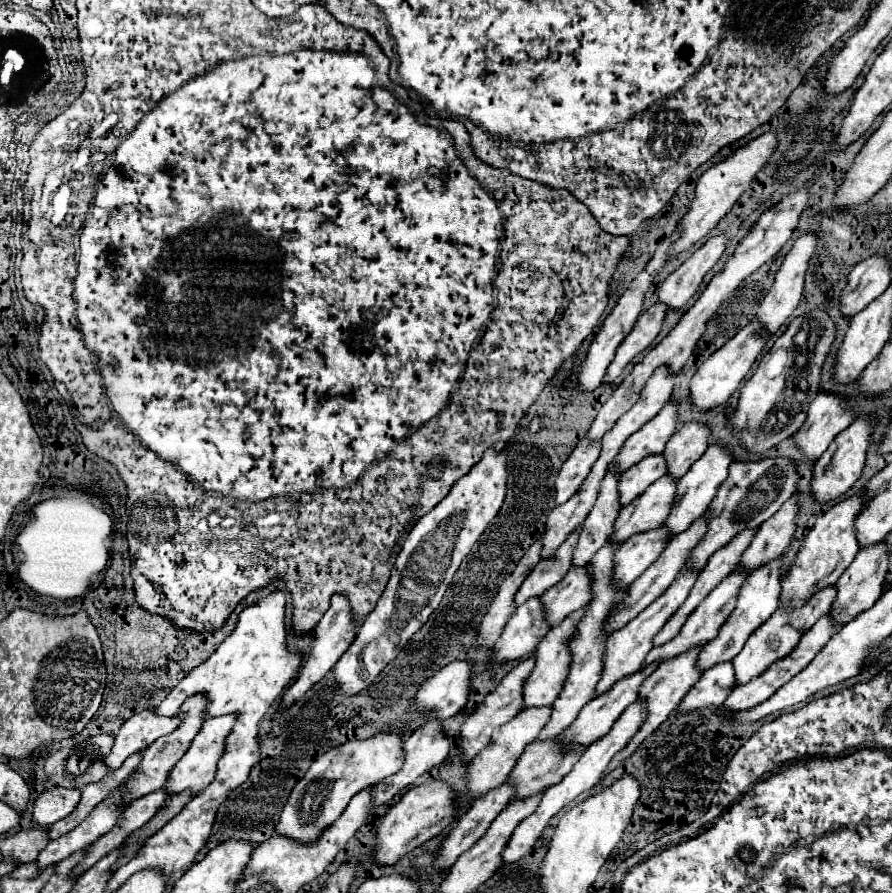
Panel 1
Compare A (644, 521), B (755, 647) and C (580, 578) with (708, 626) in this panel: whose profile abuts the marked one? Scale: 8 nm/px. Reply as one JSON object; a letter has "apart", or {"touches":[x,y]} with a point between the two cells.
{"A":"apart","B":"apart","C":"apart"}

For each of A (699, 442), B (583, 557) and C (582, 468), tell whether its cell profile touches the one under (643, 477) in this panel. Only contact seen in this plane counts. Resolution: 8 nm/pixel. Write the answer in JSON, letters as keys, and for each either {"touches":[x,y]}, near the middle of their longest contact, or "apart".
{"A":{"touches":[665,463]},"B":{"touches":[617,491]},"C":"apart"}

